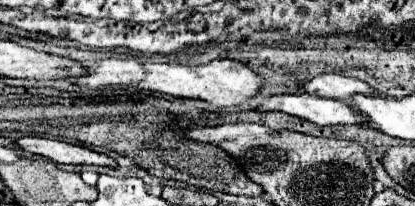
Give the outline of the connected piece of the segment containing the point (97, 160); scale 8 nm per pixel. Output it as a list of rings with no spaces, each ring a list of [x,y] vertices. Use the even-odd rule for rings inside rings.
[[[24,136],[24,138],[18,138],[16,144],[22,150],[44,156],[56,164],[94,164],[94,166],[118,168],[118,162],[106,154],[98,154],[84,146],[76,146],[76,144],[68,144],[68,142],[60,142],[52,138]]]

